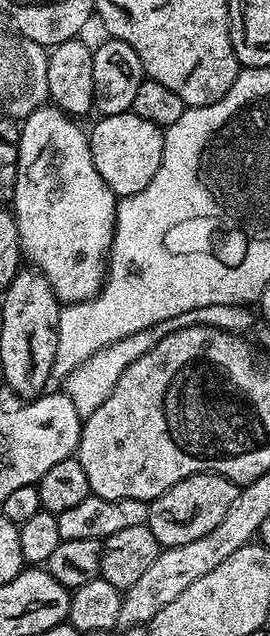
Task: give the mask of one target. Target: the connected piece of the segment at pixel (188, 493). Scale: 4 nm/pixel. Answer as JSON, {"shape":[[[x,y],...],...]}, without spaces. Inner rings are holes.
{"shape":[[[200,473],[187,479],[179,479],[175,487],[163,491],[163,495],[149,502],[147,524],[151,535],[155,535],[158,543],[167,549],[200,539],[222,521],[223,515],[227,515],[227,510],[231,503],[235,503],[238,492],[239,486],[236,483],[214,473]]]}

